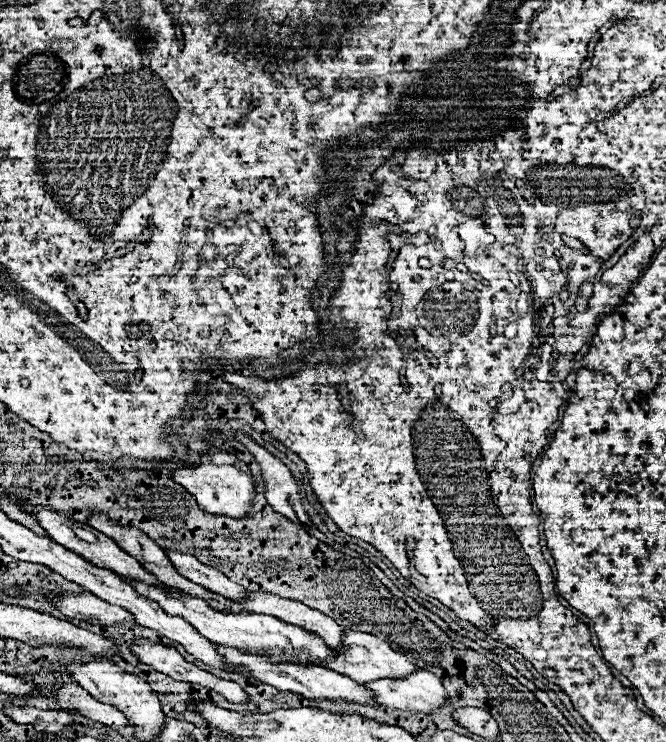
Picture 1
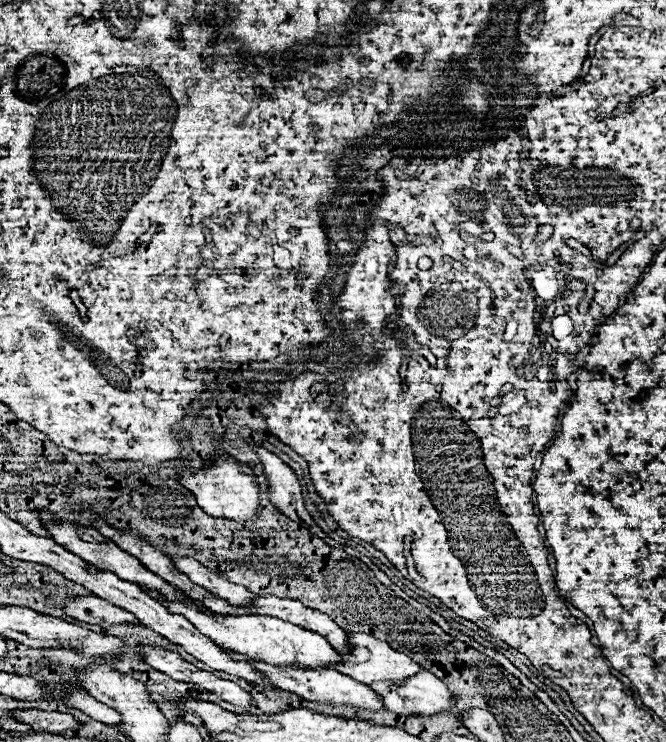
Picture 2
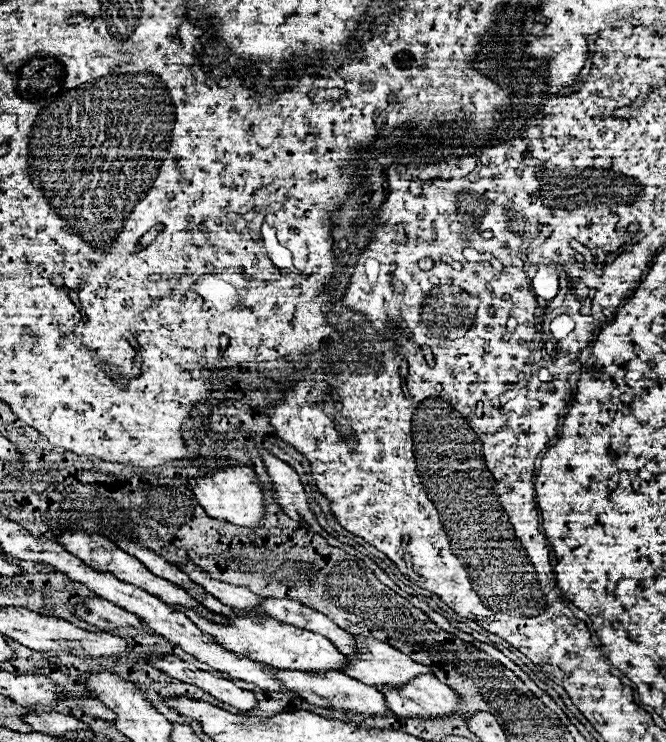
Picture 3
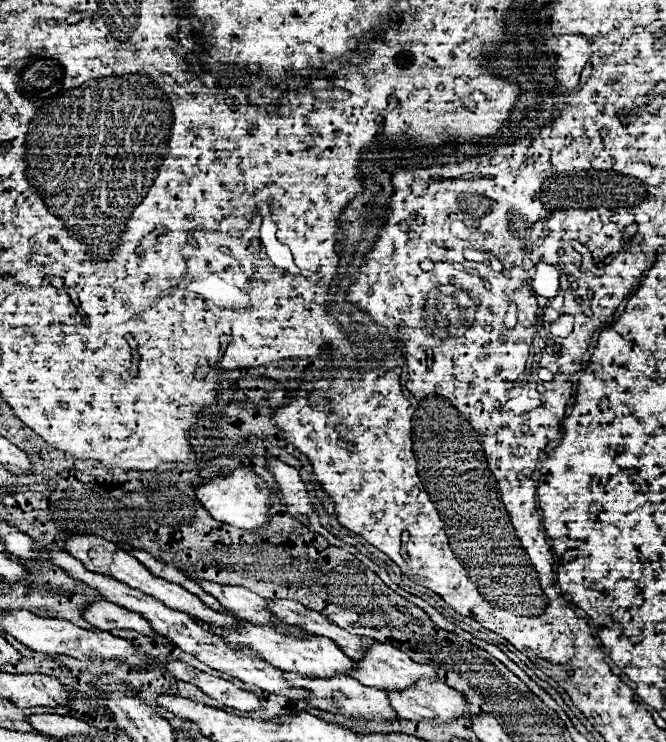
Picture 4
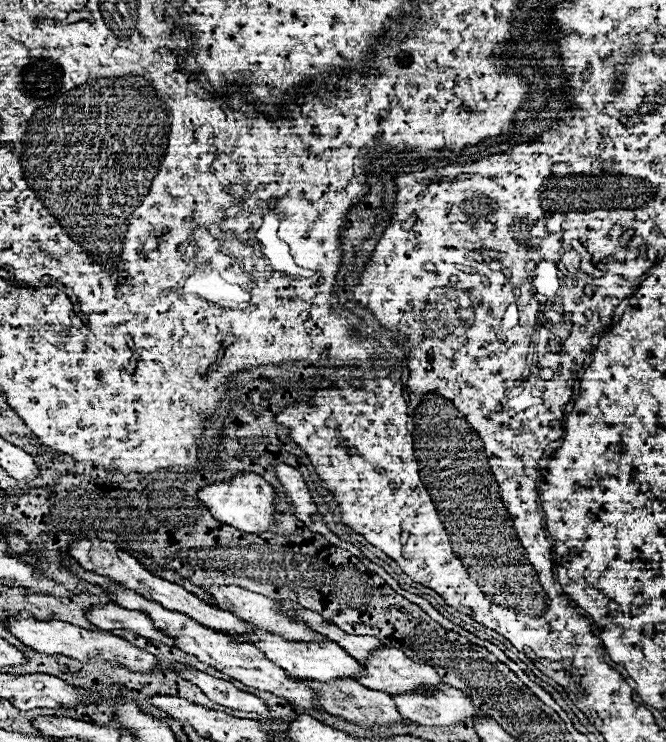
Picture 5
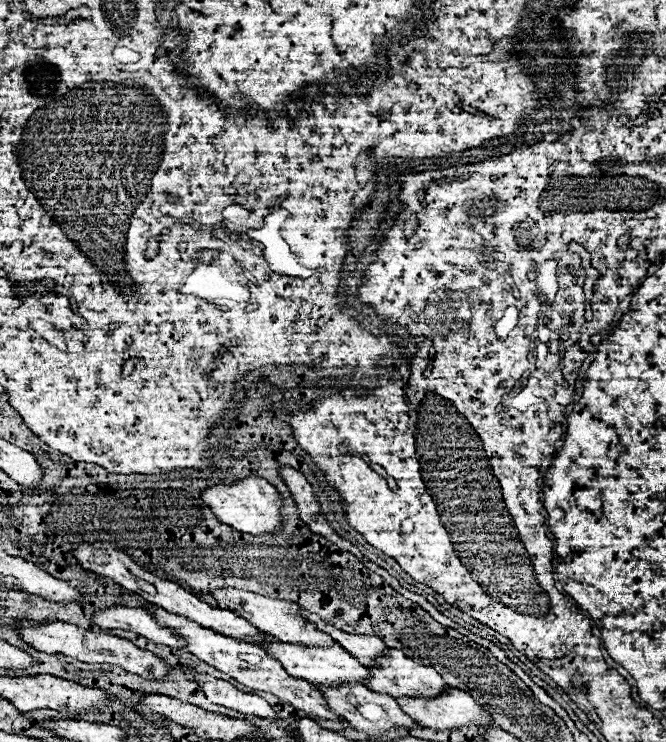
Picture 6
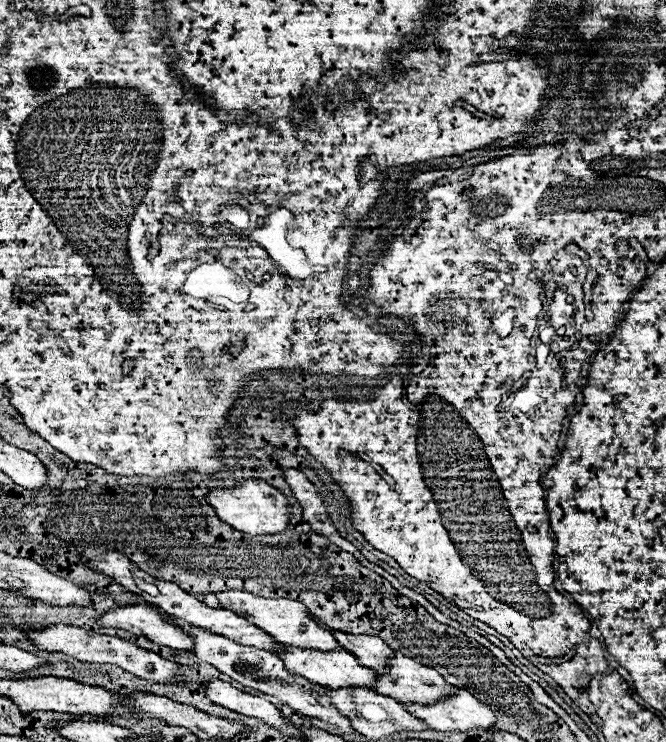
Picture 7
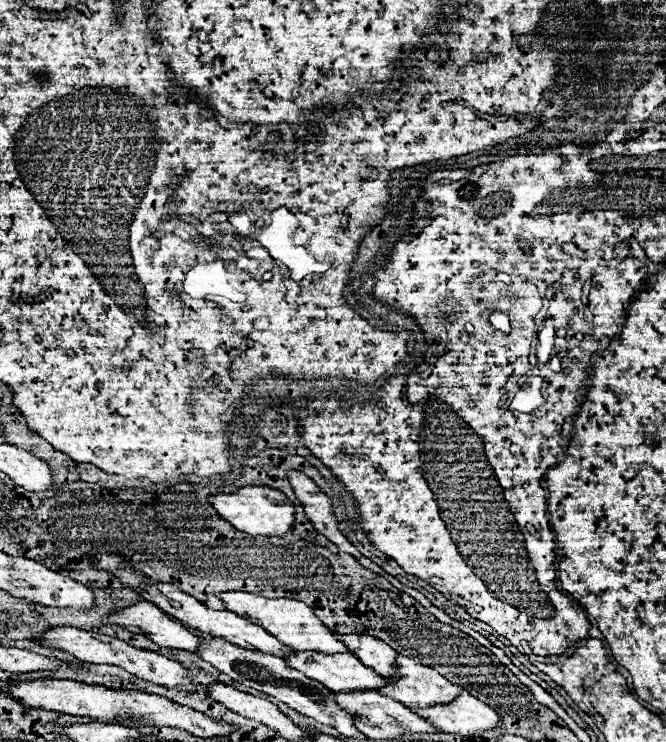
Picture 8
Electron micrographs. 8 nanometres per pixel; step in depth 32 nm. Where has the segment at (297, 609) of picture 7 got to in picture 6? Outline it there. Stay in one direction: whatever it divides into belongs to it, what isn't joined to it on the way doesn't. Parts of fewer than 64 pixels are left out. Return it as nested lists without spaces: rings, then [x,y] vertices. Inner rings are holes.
[[[224,588],[224,590],[214,590],[212,592],[214,598],[218,600],[220,608],[228,608],[228,610],[236,610],[236,614],[240,614],[242,618],[248,618],[248,622],[252,622],[256,628],[264,630],[266,634],[280,638],[282,642],[288,644],[298,644],[298,646],[320,646],[320,648],[330,648],[336,642],[322,630],[318,630],[312,622],[308,622],[300,612],[304,610],[298,602],[290,602],[290,600],[274,600],[274,598],[266,598],[254,592],[246,592],[246,590],[238,590],[238,588]]]

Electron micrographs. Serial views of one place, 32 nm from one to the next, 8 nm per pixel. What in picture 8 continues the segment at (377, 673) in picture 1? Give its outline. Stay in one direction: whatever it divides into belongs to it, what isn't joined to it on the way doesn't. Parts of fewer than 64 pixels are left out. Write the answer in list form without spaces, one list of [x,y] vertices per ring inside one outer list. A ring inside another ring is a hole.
[[[406,656],[398,658],[400,680],[388,678],[388,686],[380,688],[380,694],[388,694],[408,708],[428,708],[436,704],[448,704],[462,692],[460,686],[448,682],[434,668],[418,664]]]

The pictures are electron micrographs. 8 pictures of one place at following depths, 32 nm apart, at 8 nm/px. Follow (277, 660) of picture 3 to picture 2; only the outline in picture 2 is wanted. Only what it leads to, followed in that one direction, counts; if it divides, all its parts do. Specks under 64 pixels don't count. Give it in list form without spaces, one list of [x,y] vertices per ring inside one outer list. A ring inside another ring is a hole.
[[[152,594],[156,596],[160,602],[164,602],[164,606],[168,606],[168,610],[172,610],[174,614],[184,614],[202,634],[208,634],[208,638],[212,638],[218,646],[224,646],[226,650],[232,650],[232,652],[240,652],[240,654],[246,654],[248,658],[252,660],[260,660],[260,662],[266,662],[266,664],[272,664],[272,666],[296,666],[296,668],[306,668],[306,670],[316,670],[316,668],[330,668],[334,664],[338,664],[342,660],[342,656],[328,644],[326,638],[322,638],[320,634],[312,632],[312,630],[304,630],[300,626],[294,626],[294,624],[288,624],[288,622],[282,622],[278,618],[272,618],[272,616],[256,616],[256,614],[246,614],[246,616],[224,616],[224,614],[214,614],[210,612],[208,608],[202,606],[202,602],[192,602],[192,604],[182,604],[182,602],[166,602],[164,598],[160,598],[158,594]]]

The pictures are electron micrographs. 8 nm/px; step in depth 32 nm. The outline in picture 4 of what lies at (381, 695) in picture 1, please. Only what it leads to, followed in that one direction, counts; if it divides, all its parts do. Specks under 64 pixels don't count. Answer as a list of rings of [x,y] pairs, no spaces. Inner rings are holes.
[[[420,680],[416,686],[402,692],[388,692],[388,696],[394,710],[404,720],[448,724],[458,718],[472,716],[468,702],[464,702],[464,696],[444,682]]]

